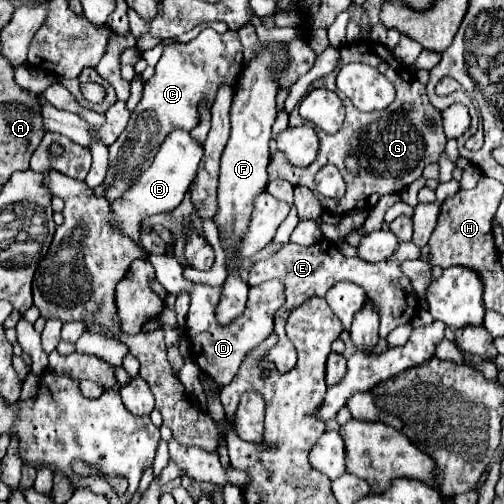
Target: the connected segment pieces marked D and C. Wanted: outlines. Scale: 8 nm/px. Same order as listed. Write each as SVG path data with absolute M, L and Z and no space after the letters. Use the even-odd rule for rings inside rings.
M149 256L149 262L153 264L153 268L157 272L157 280L163 284L163 288L167 292L175 292L175 294L189 292L191 304L189 304L189 312L187 312L185 332L191 338L191 358L195 360L197 366L201 364L201 370L205 374L209 374L219 386L227 386L233 380L233 376L239 372L245 356L273 332L273 316L283 306L283 284L279 284L279 280L267 280L259 286L251 286L247 308L245 308L243 316L233 320L229 326L219 326L215 322L215 306L219 302L219 288L195 284L195 282L183 278L181 276L183 268L177 262L177 258Z
M205 28L195 40L187 44L165 46L161 60L155 66L153 78L143 84L143 96L137 108L131 112L127 128L123 130L119 140L109 146L109 170L103 180L103 196L109 202L119 200L119 196L123 196L123 192L127 190L127 184L131 184L131 180L135 180L135 176L139 176L139 172L147 168L147 164L151 164L169 130L175 126L185 130L195 128L199 124L197 104L203 98L207 98L211 104L223 82L235 86L241 68L243 48L237 32L231 30L219 34L211 28Z

